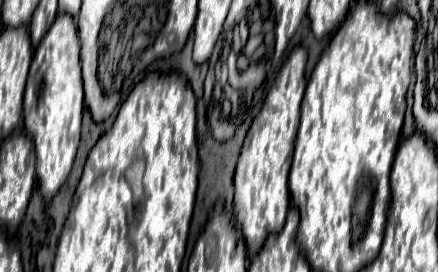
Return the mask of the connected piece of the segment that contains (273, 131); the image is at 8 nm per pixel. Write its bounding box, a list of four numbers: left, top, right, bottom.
[234,46,306,256]

